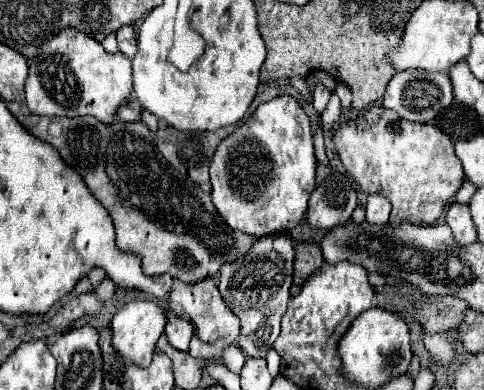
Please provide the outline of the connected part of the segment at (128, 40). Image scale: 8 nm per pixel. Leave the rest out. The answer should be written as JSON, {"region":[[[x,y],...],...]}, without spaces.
{"region":[[[123,26],[117,32],[117,42],[119,42],[119,50],[129,60],[133,60],[135,58],[135,52],[137,52],[137,32],[135,32],[135,28],[133,26]]]}

